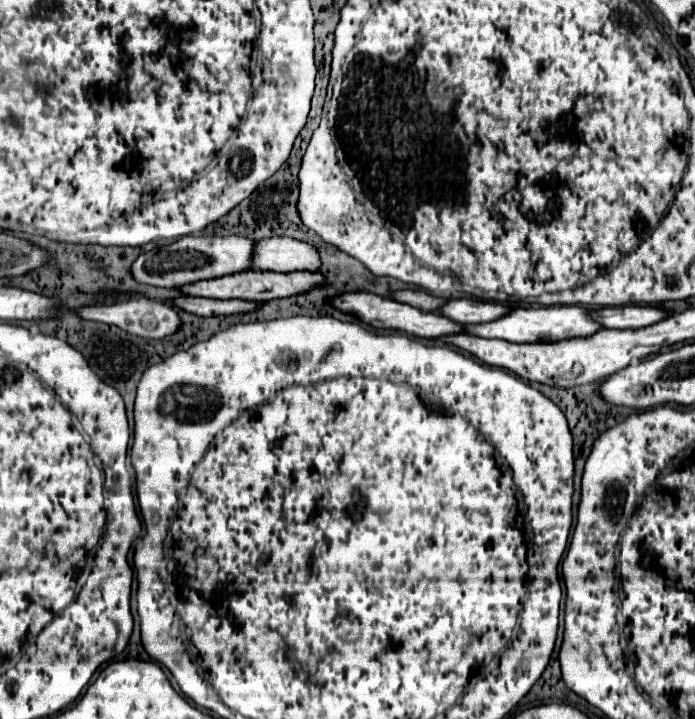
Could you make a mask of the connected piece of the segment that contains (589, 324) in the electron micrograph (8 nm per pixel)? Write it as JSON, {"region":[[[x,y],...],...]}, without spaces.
{"region":[[[543,306],[543,308],[511,308],[505,316],[485,322],[485,324],[463,324],[465,332],[473,336],[485,336],[485,338],[501,338],[509,342],[555,342],[563,338],[575,338],[575,336],[589,336],[601,326],[593,322],[587,316],[585,308],[579,306]]]}

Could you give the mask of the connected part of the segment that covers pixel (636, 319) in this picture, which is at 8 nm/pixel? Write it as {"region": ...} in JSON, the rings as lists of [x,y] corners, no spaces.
{"region":[[[625,306],[625,308],[599,308],[597,320],[605,328],[641,328],[659,322],[667,316],[665,310],[651,306]]]}

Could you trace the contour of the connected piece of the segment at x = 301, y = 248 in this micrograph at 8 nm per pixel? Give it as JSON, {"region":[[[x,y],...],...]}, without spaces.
{"region":[[[265,238],[257,240],[257,256],[253,256],[253,270],[273,272],[295,272],[295,270],[317,270],[319,254],[307,242],[293,238]]]}

